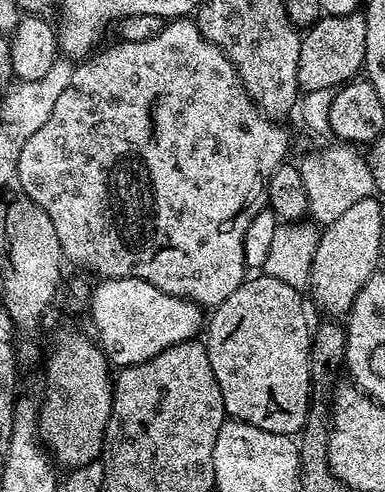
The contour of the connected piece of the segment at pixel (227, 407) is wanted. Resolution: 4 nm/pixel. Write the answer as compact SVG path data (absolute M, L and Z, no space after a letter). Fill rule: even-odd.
M255 274L250 278L244 279L243 284L237 286L237 290L233 290L233 294L229 294L229 298L225 298L225 302L221 302L210 313L209 319L205 324L205 343L209 354L209 366L213 366L213 378L217 378L217 386L221 386L223 410L230 419L240 420L249 426L257 426L257 430L269 430L269 434L294 437L303 431L307 421L307 411L311 409L312 402L311 337L313 335L313 324L307 321L307 308L303 305L303 296L304 293L300 289L293 286L285 286L285 282L277 282L277 278Z

